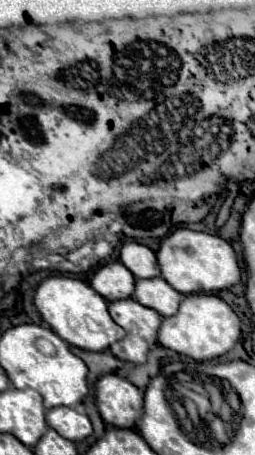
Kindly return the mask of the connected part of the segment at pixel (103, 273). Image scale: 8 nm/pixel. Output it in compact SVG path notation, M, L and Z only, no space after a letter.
M118 261L102 265L90 283L106 301L128 299L134 293L134 275Z

